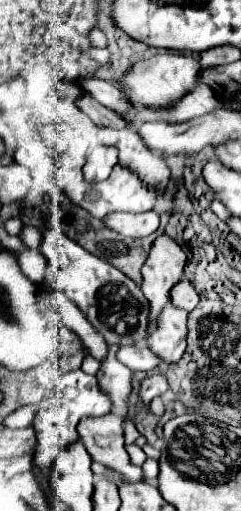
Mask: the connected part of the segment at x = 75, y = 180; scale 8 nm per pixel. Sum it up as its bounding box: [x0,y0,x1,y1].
[57,166,161,220]

